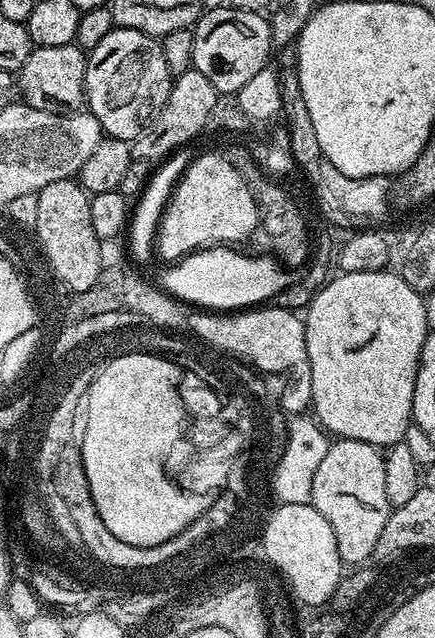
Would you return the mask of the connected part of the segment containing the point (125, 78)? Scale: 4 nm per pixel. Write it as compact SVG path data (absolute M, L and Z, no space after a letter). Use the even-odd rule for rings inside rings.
M114 28L107 32L93 50L88 51L85 59L85 102L88 113L99 120L102 131L110 138L118 138L132 143L133 139L145 129L154 117L155 111L169 99L169 90L173 87L173 78L163 60L160 41L150 38L138 30Z

